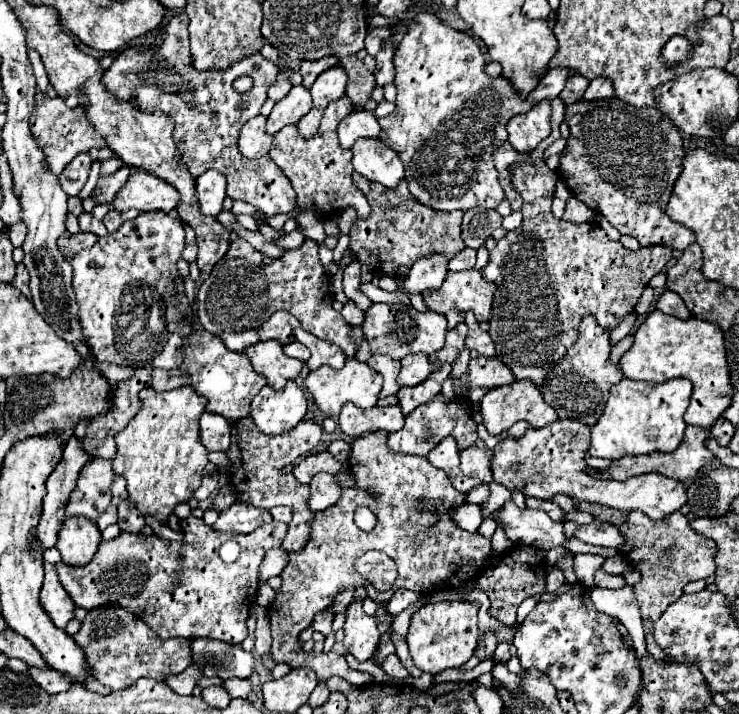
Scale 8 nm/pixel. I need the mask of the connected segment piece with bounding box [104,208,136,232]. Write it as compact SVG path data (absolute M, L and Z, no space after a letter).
M110 208L110 212L108 212L106 218L104 218L104 224L106 224L106 228L108 228L110 232L116 232L116 230L124 224L124 220L132 220L134 216L136 216L134 210L130 210L130 212L118 212L118 210Z

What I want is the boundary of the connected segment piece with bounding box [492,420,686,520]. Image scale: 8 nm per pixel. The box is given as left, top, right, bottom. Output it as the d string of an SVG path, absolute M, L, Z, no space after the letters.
M556 420L546 428L528 428L520 440L504 438L492 458L494 482L504 484L508 490L520 490L524 496L550 500L554 494L596 502L616 510L642 510L652 520L666 518L686 504L686 486L662 474L644 474L626 482L598 480L586 472L586 452L590 444L590 426L576 420Z

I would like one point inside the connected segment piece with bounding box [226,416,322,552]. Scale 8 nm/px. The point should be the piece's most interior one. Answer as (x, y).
(256, 460)

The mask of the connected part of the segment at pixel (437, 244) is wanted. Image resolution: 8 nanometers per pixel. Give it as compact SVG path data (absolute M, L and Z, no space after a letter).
M354 172L354 182L366 194L372 210L368 218L356 218L356 222L350 226L350 250L356 252L358 260L370 266L376 276L404 276L418 258L444 254L450 260L464 248L464 242L460 238L460 210L440 212L420 204L410 194L406 180L400 180L396 188L388 190Z

